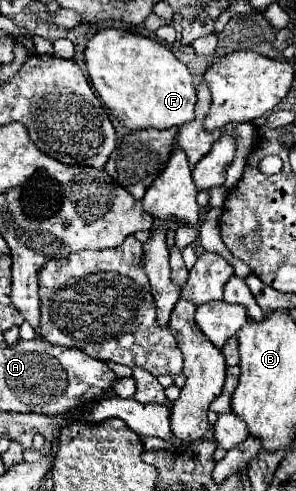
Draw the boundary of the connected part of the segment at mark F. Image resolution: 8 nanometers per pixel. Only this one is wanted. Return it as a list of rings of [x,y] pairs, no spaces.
[[[102,29],[86,45],[86,69],[110,113],[128,129],[170,129],[194,119],[196,89],[184,63],[162,43],[124,29]]]

